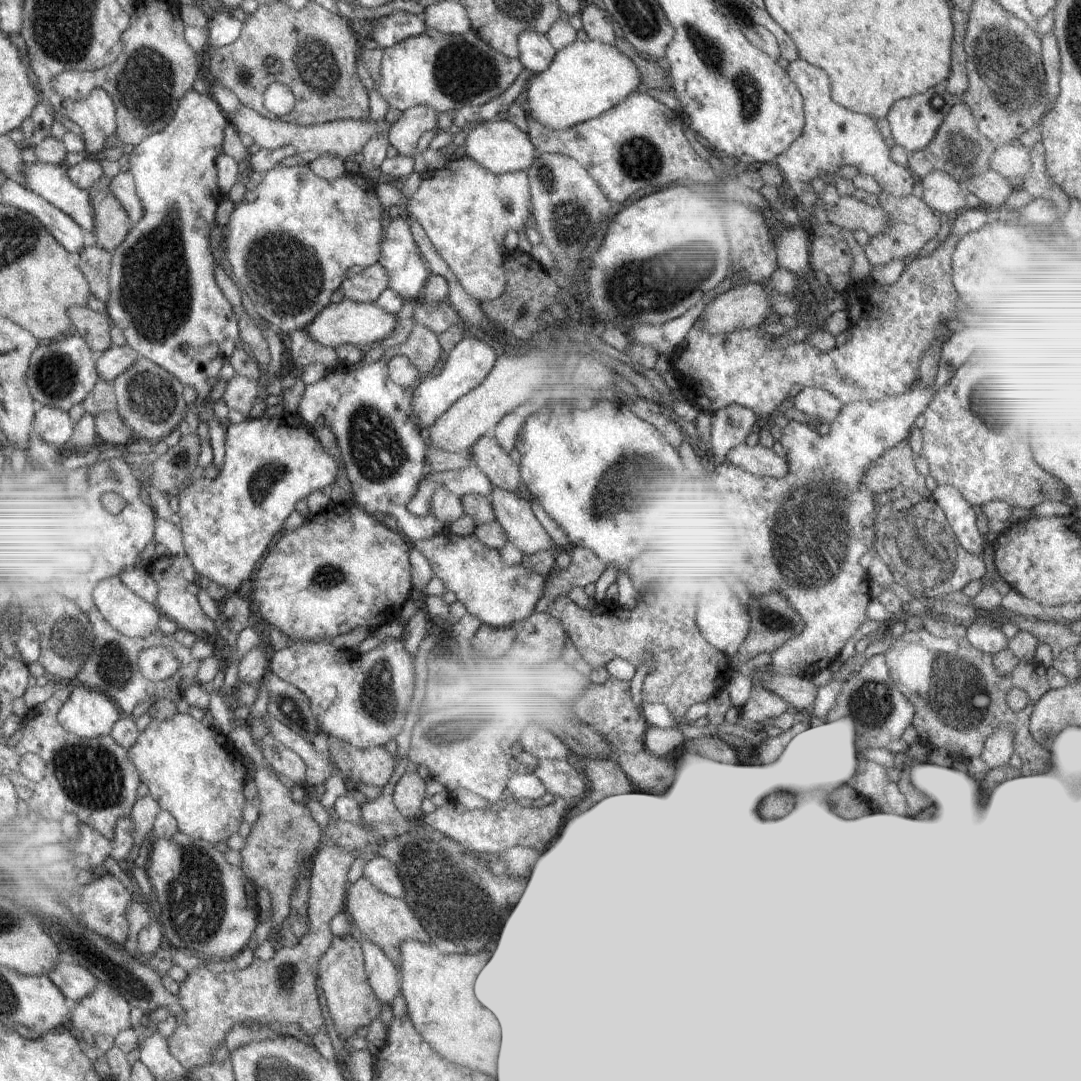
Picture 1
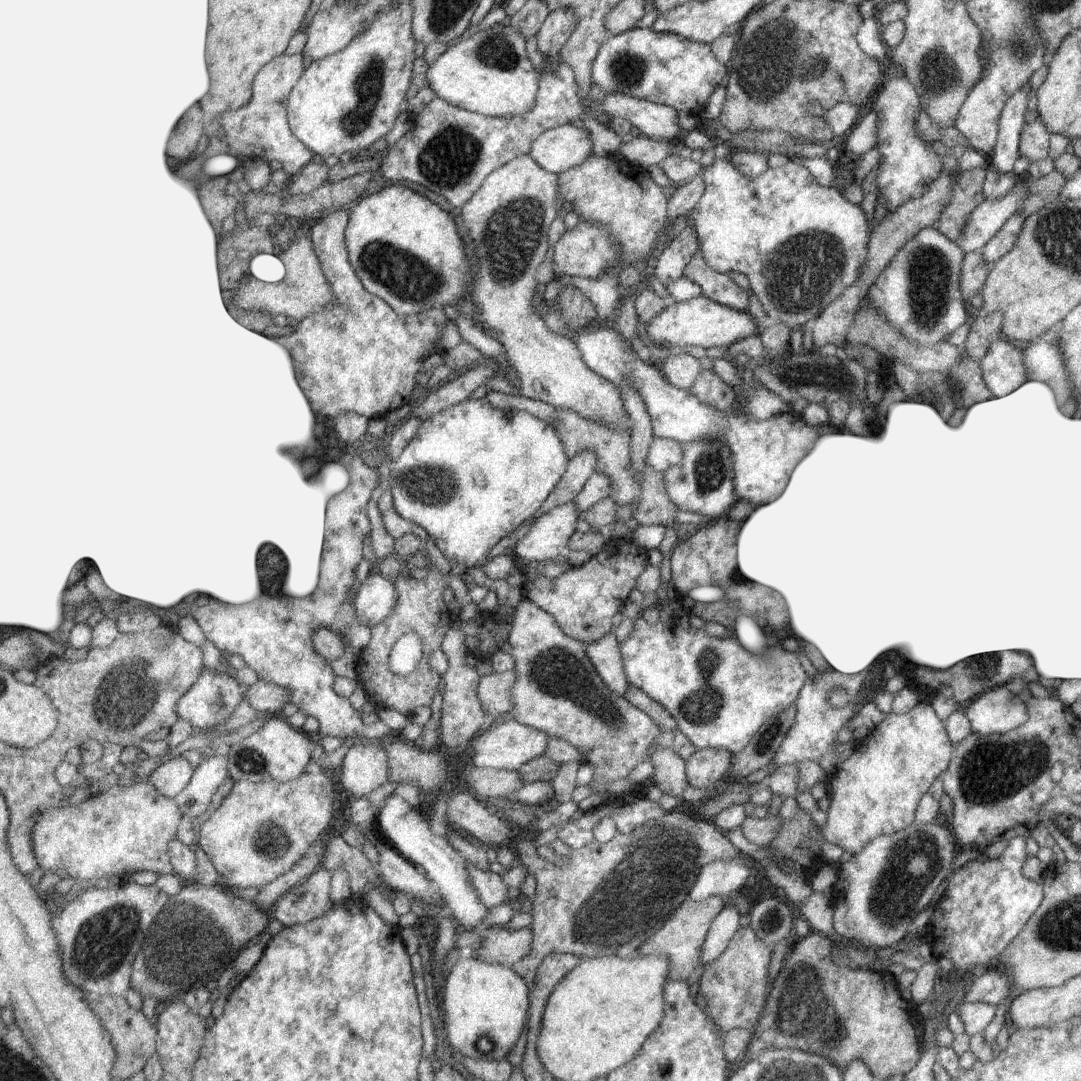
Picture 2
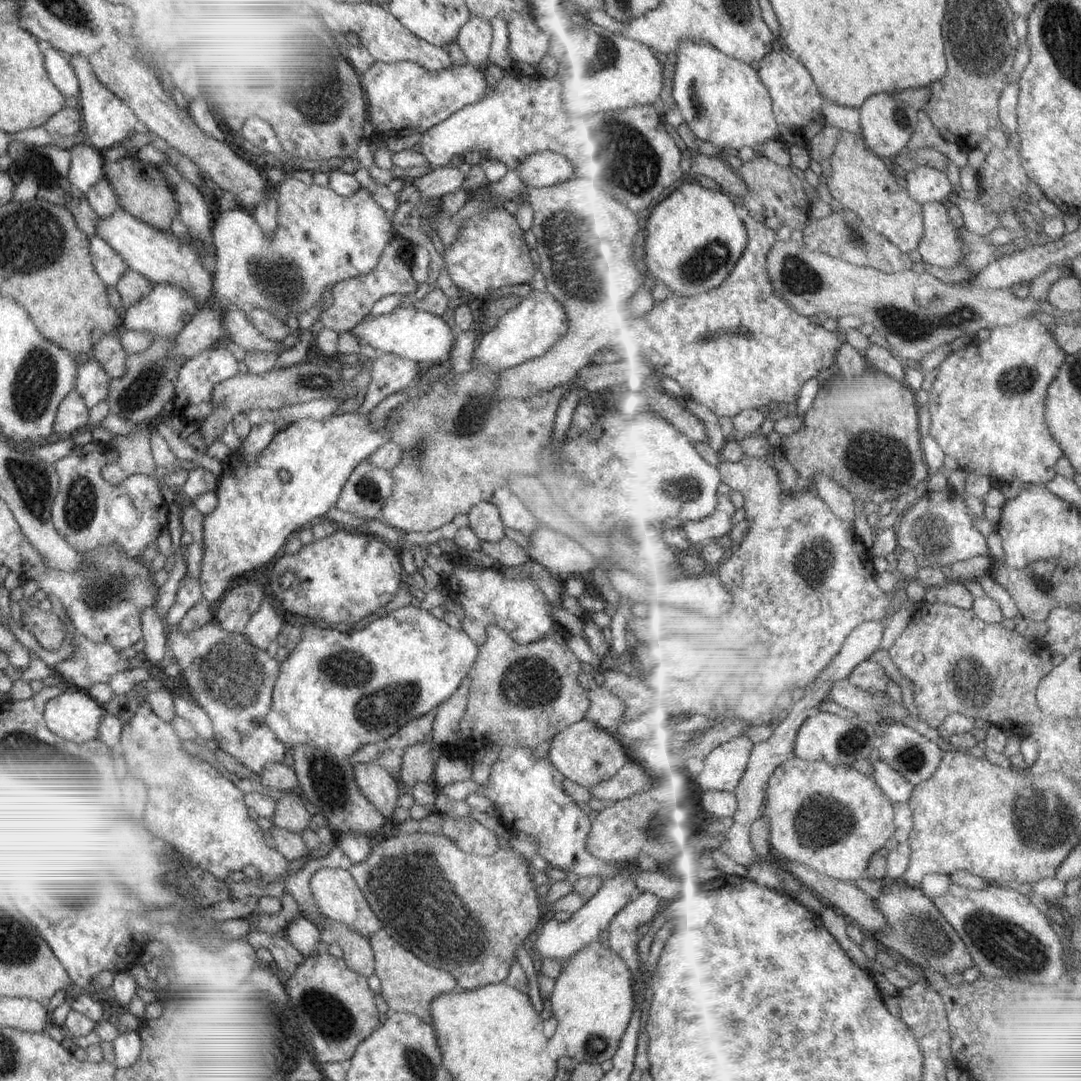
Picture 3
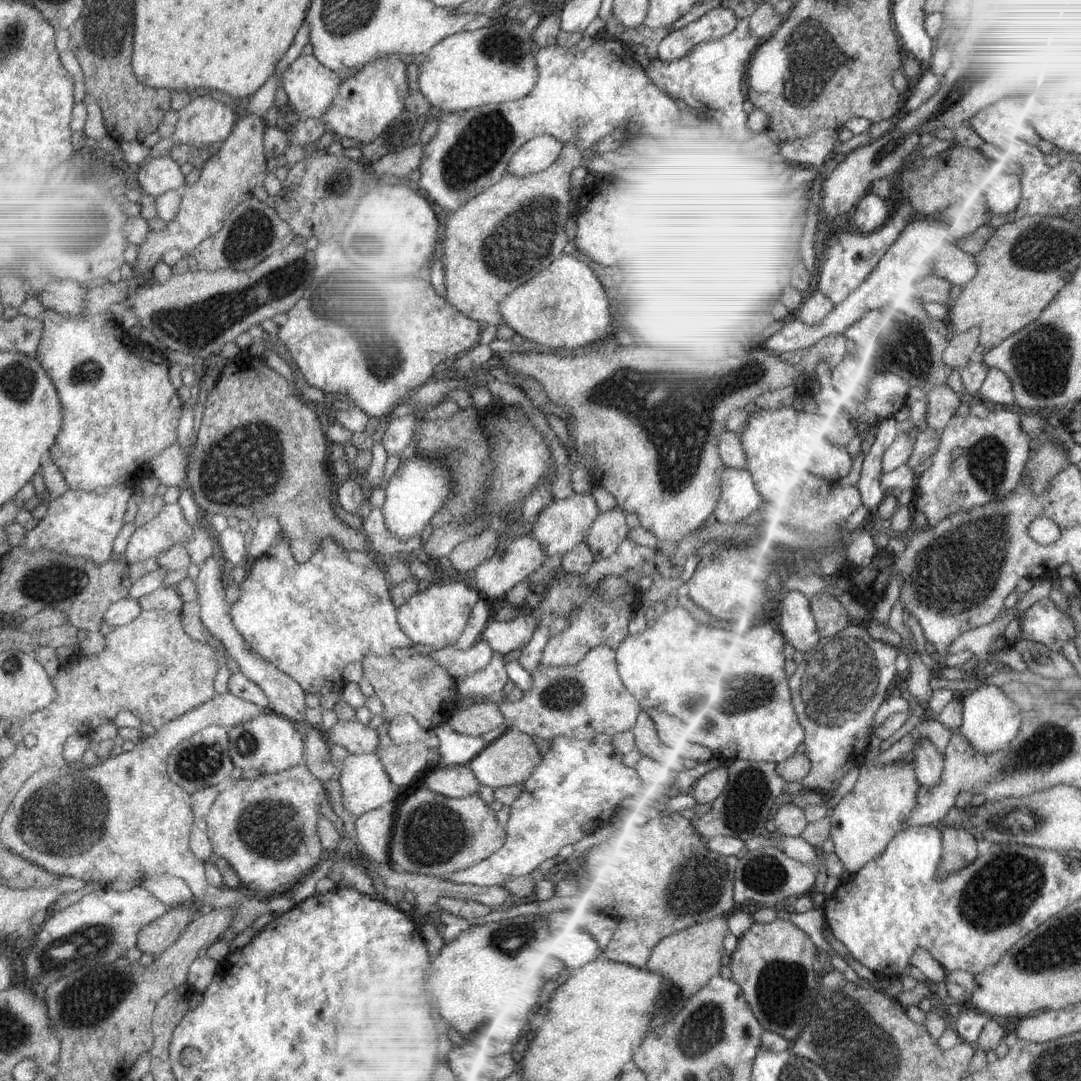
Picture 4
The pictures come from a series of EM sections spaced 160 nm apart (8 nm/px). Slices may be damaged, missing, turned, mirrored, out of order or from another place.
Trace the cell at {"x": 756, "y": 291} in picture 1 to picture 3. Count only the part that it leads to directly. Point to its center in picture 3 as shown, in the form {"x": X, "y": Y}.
{"x": 915, "y": 311}

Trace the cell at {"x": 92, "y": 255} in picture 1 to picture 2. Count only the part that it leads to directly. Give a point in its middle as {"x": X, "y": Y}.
{"x": 973, "y": 271}

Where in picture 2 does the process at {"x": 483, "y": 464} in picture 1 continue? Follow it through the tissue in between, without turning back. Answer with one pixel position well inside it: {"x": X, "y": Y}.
{"x": 583, "y": 466}

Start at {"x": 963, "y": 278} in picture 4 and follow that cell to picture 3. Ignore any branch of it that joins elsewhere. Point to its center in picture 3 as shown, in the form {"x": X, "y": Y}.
{"x": 105, "y": 259}

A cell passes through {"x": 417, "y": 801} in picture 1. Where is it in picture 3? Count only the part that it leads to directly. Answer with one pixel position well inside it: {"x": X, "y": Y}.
{"x": 419, "y": 763}

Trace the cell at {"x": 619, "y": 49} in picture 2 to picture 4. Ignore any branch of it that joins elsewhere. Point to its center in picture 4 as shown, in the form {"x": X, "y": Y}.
{"x": 709, "y": 78}

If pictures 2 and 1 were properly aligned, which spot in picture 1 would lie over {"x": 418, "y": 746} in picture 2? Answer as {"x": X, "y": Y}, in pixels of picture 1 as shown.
{"x": 662, "y": 746}

